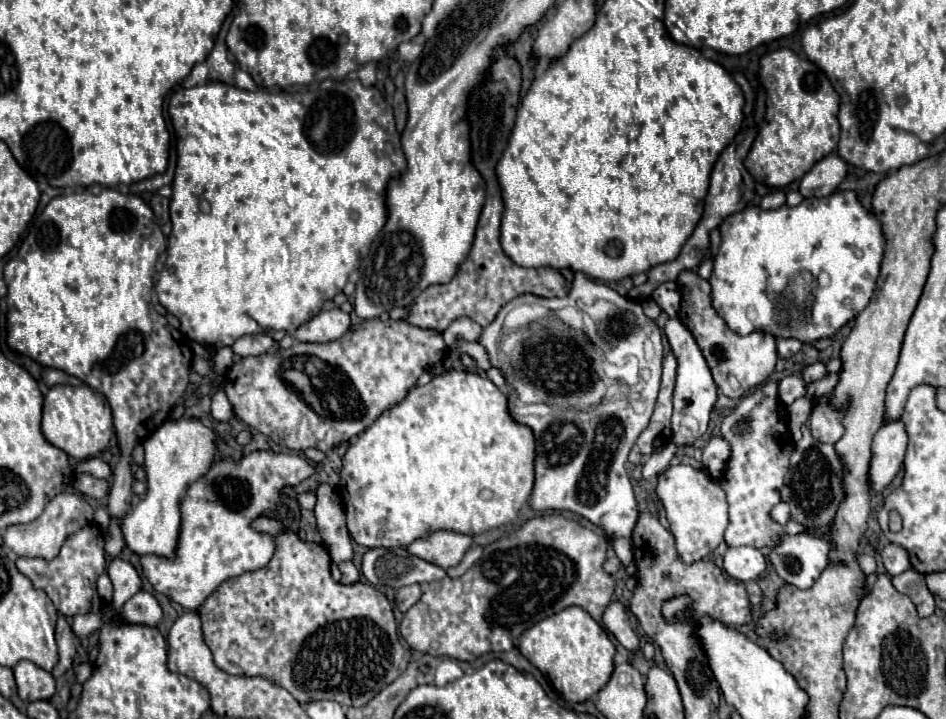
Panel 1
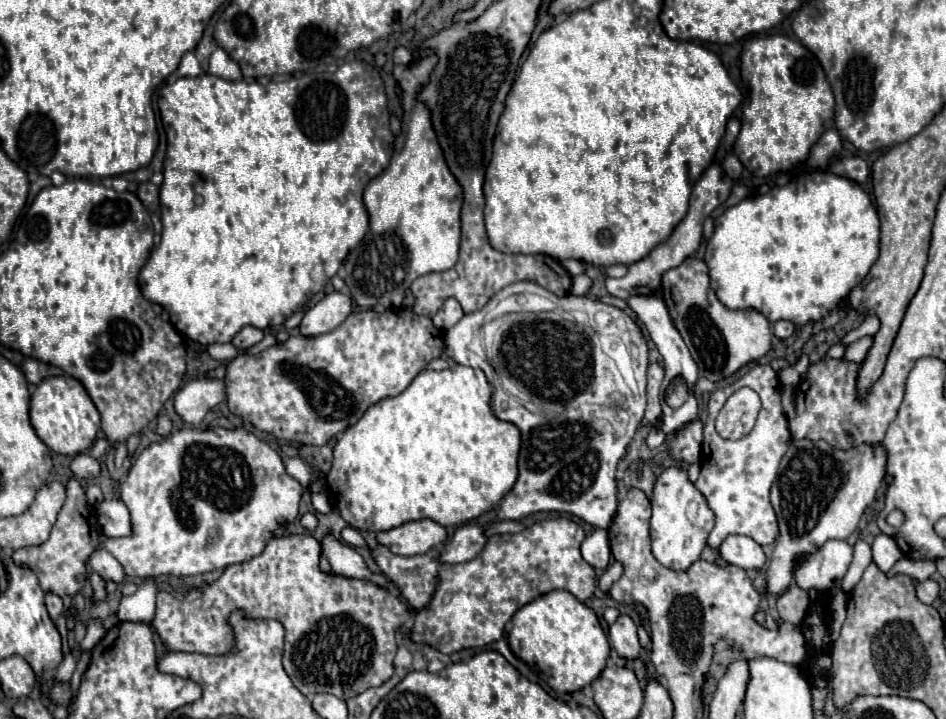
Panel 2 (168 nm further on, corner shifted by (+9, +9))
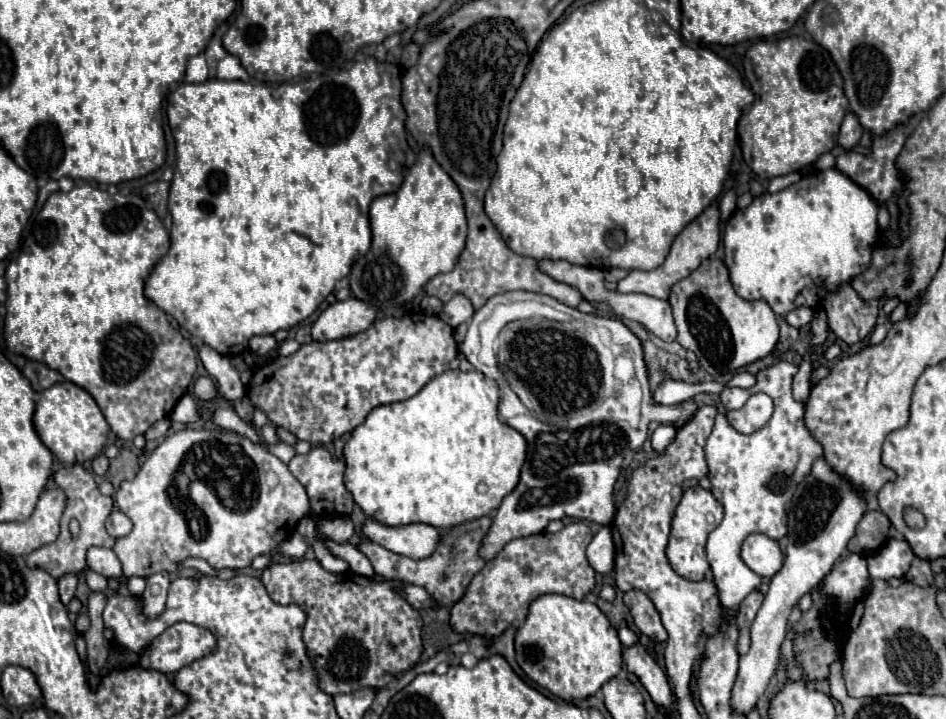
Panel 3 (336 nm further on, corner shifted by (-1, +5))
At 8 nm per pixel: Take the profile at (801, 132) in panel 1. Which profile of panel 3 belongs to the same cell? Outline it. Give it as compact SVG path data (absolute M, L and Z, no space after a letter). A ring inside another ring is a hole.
M802 36L754 42L744 56L744 76L756 100L738 120L738 138L744 162L760 178L774 178L796 172L808 164L814 164L818 156L834 148L840 124L848 112L848 100L844 96L842 76L826 48Z

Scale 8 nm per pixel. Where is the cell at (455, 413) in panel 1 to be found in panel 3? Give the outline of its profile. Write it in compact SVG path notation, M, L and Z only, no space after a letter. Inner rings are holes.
M446 370L440 376L432 378L416 396L402 400L402 402L392 402L392 404L382 404L376 406L366 420L352 430L350 440L344 446L344 460L346 460L346 474L344 474L344 484L346 488L352 492L354 502L364 510L364 514L368 518L374 518L386 526L404 526L404 524L412 524L412 522L424 522L436 528L448 528L448 526L458 526L462 522L470 522L482 516L492 514L502 498L506 494L510 494L516 484L518 484L518 476L520 476L520 468L524 464L526 458L526 440L524 436L510 428L508 424L498 420L498 386L494 380L488 380L486 376L478 376L480 372L462 372L462 370Z

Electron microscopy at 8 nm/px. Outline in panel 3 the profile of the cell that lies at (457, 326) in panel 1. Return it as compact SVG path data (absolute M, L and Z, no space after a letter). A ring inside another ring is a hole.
M456 294L450 302L444 304L444 310L440 312L440 318L446 324L450 324L452 328L456 328L462 322L470 322L472 314L474 314L472 302L464 294Z

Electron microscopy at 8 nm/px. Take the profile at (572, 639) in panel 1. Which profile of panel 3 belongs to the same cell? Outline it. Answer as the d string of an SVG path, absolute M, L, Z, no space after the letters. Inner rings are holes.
M546 594L534 600L526 622L516 632L516 662L524 674L568 702L596 694L622 668L622 644L606 614L586 600Z

